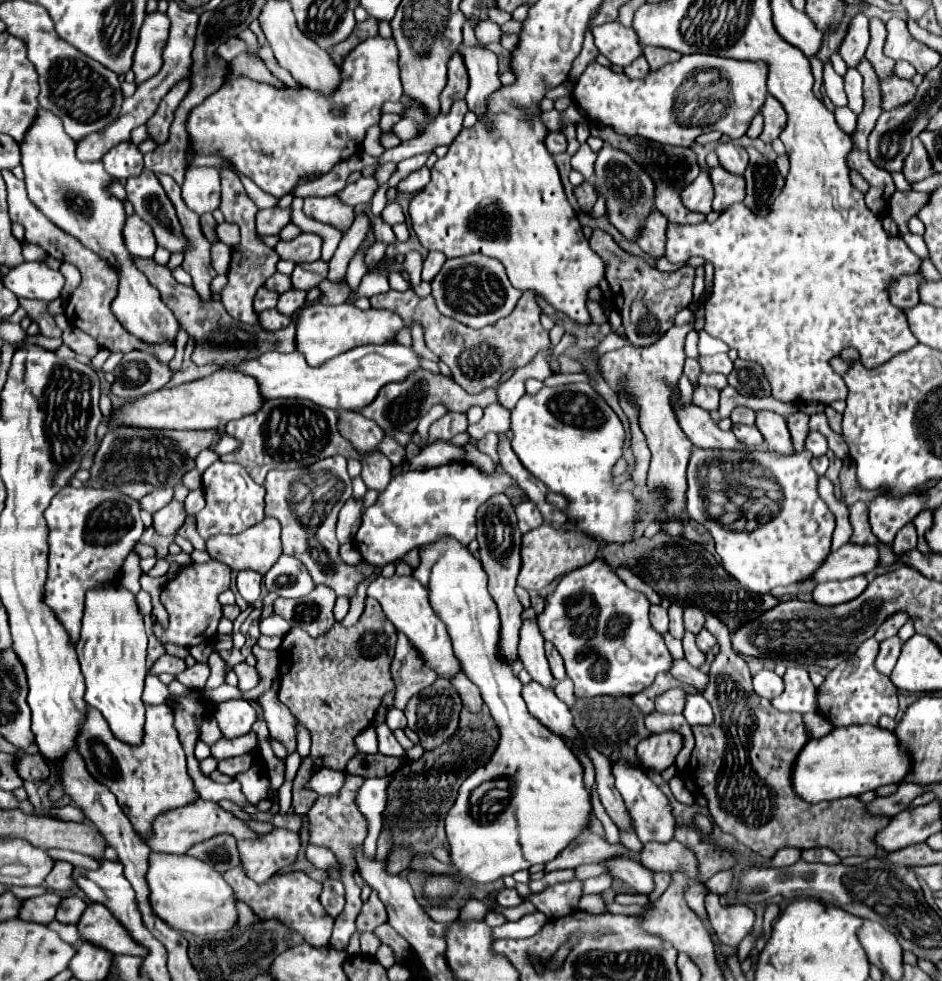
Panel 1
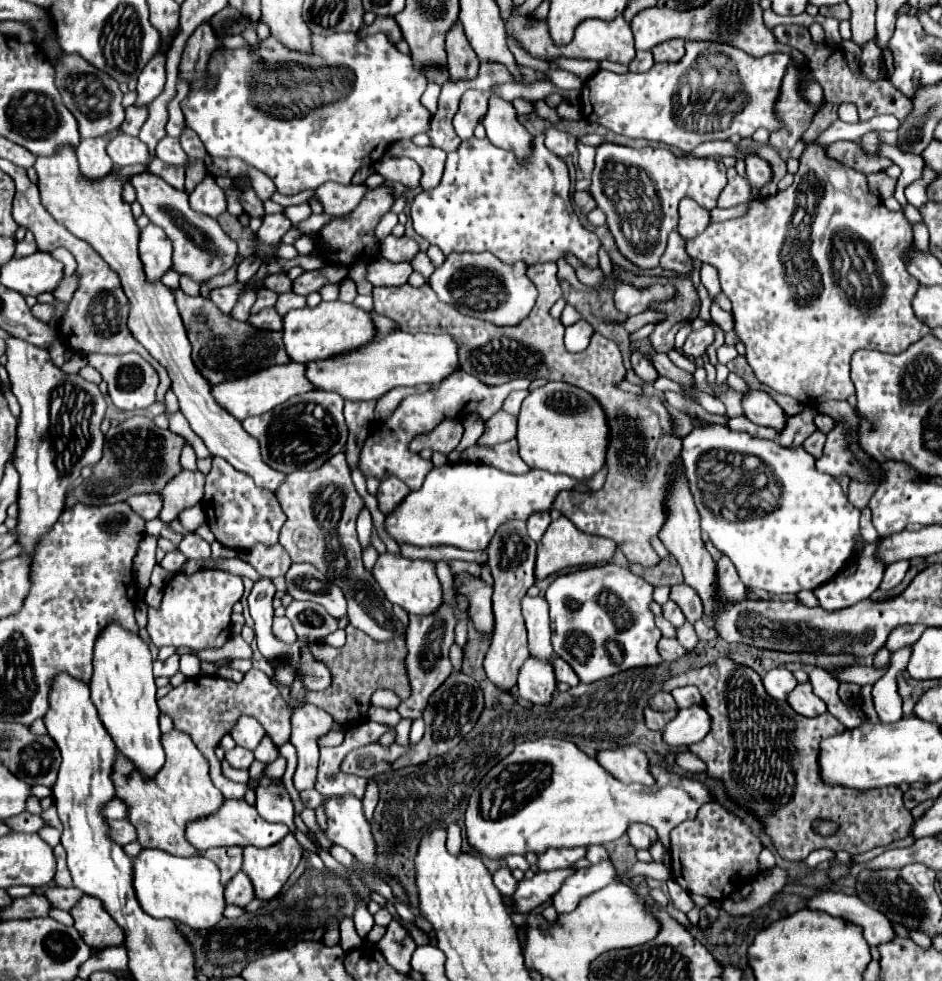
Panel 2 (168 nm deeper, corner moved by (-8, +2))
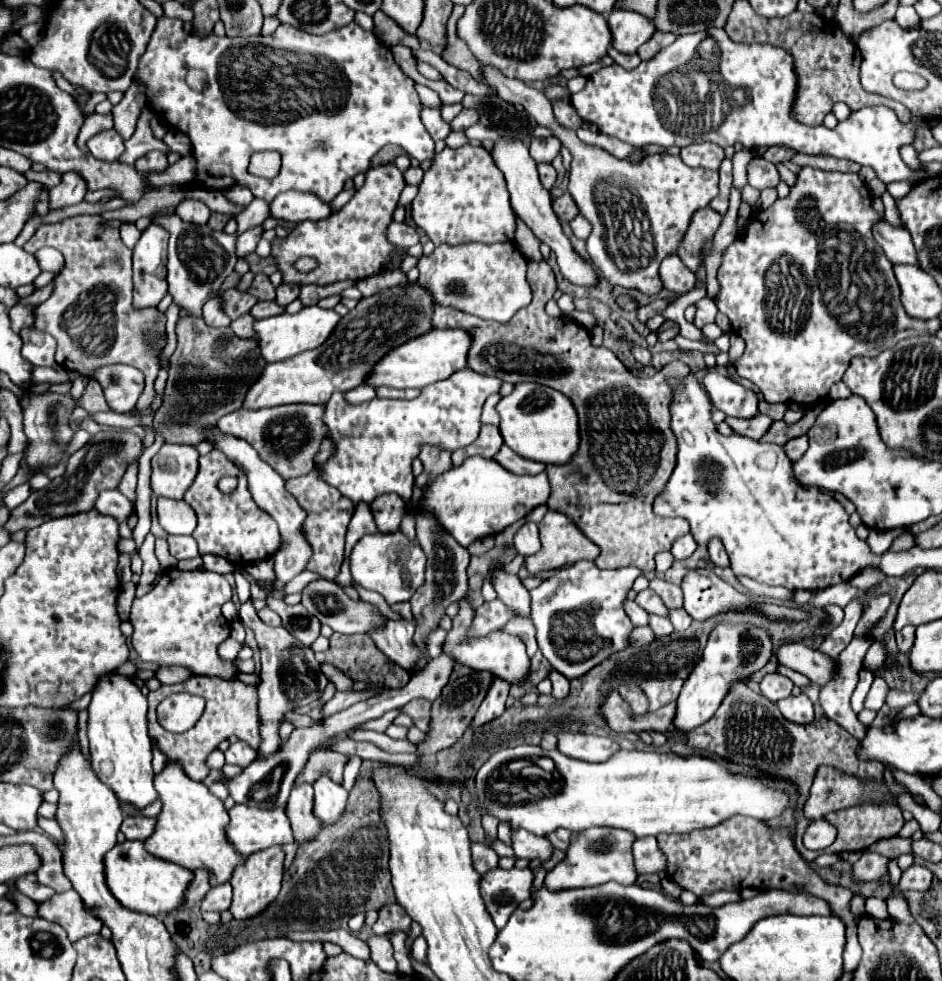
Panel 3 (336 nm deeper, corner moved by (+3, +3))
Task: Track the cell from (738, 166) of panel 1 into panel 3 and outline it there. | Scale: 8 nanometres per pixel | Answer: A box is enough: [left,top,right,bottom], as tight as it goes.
[748,156,780,190]

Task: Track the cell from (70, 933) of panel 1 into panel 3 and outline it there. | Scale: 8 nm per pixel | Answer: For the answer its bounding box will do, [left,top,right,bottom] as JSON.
[12,890,36,916]

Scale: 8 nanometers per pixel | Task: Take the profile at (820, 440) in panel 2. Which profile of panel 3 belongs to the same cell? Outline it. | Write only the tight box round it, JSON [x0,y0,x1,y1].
[784,436,808,462]

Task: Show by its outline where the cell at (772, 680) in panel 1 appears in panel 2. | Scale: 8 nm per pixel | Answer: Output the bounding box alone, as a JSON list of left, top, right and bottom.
[763,667,797,699]

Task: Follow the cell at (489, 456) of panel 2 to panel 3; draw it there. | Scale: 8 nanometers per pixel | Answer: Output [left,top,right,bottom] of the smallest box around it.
[494,444,546,476]

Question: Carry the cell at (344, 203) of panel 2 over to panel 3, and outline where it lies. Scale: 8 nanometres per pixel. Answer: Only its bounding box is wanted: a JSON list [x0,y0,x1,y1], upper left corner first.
[270,192,332,224]

